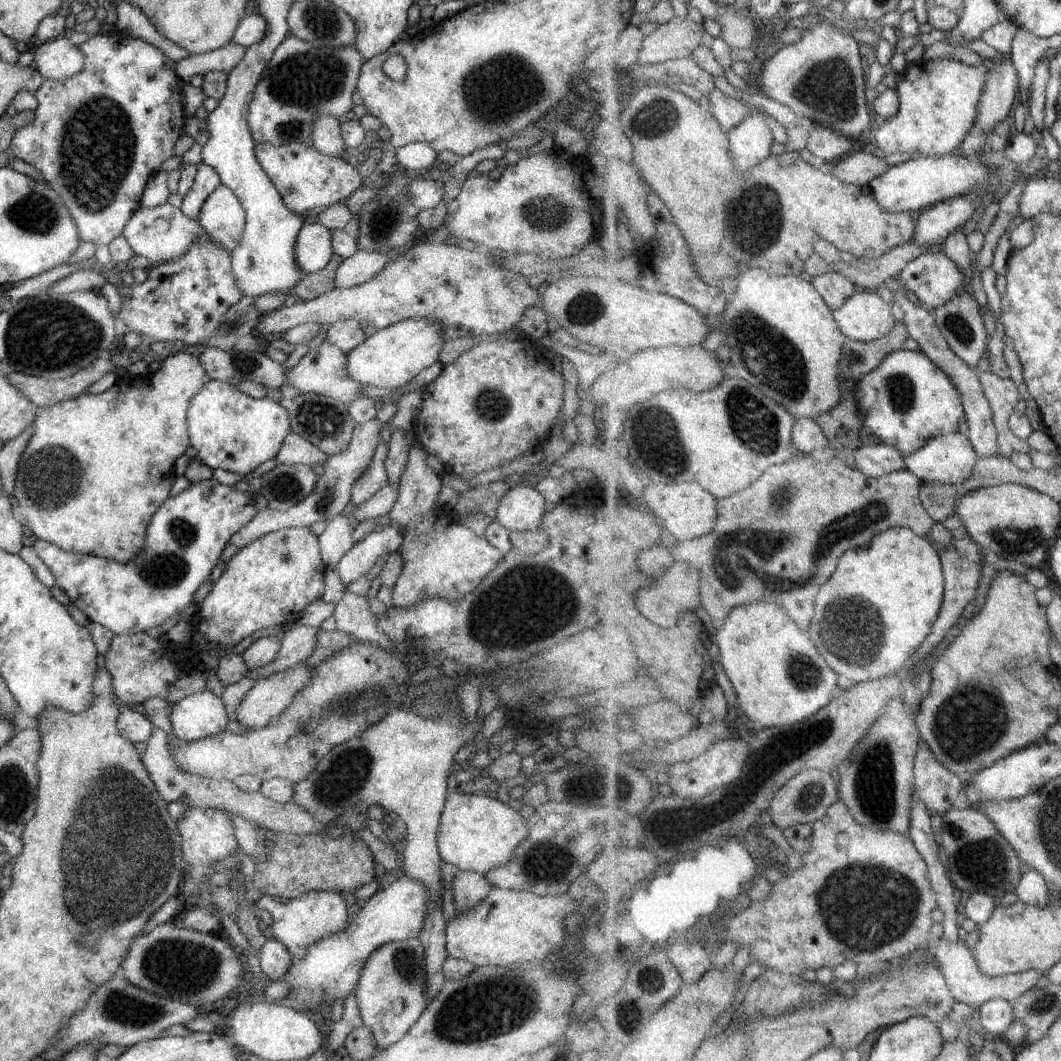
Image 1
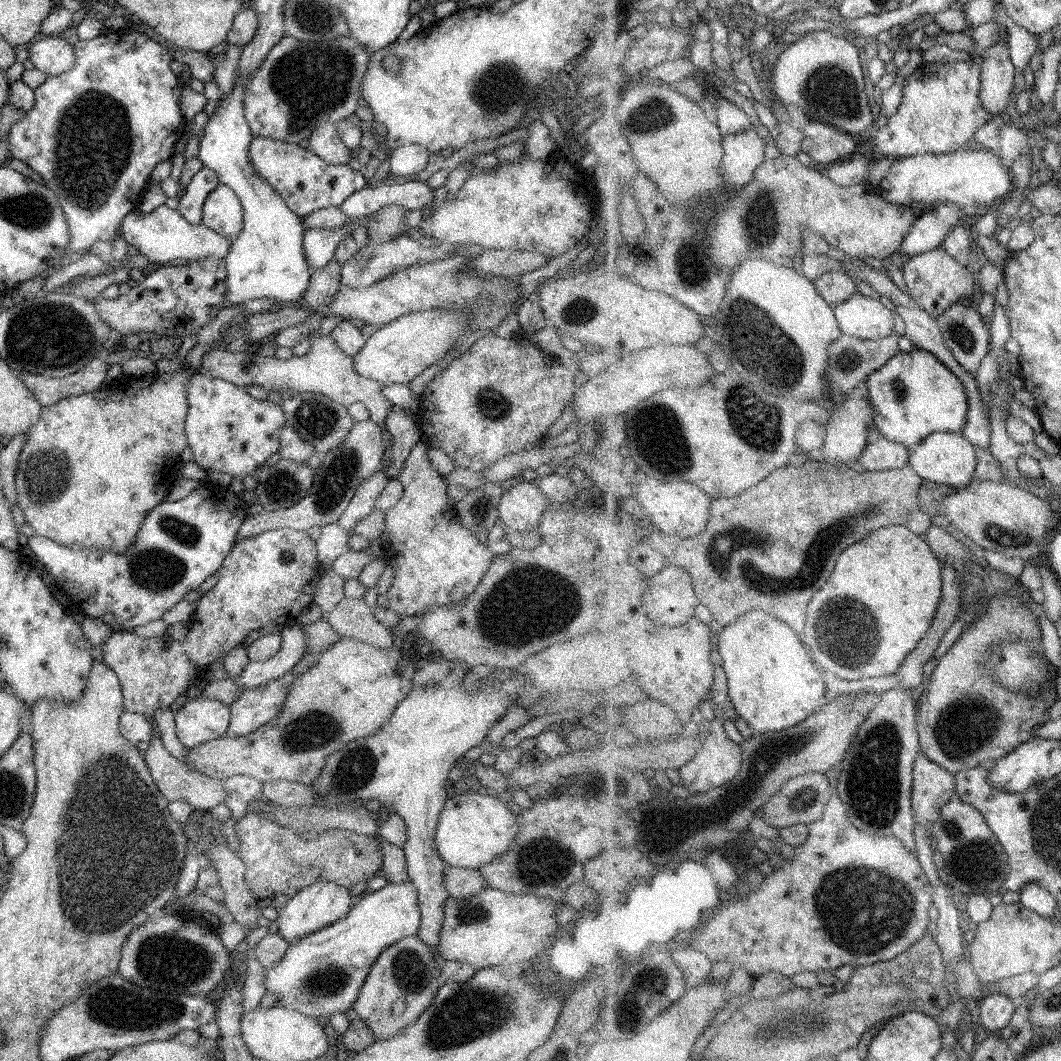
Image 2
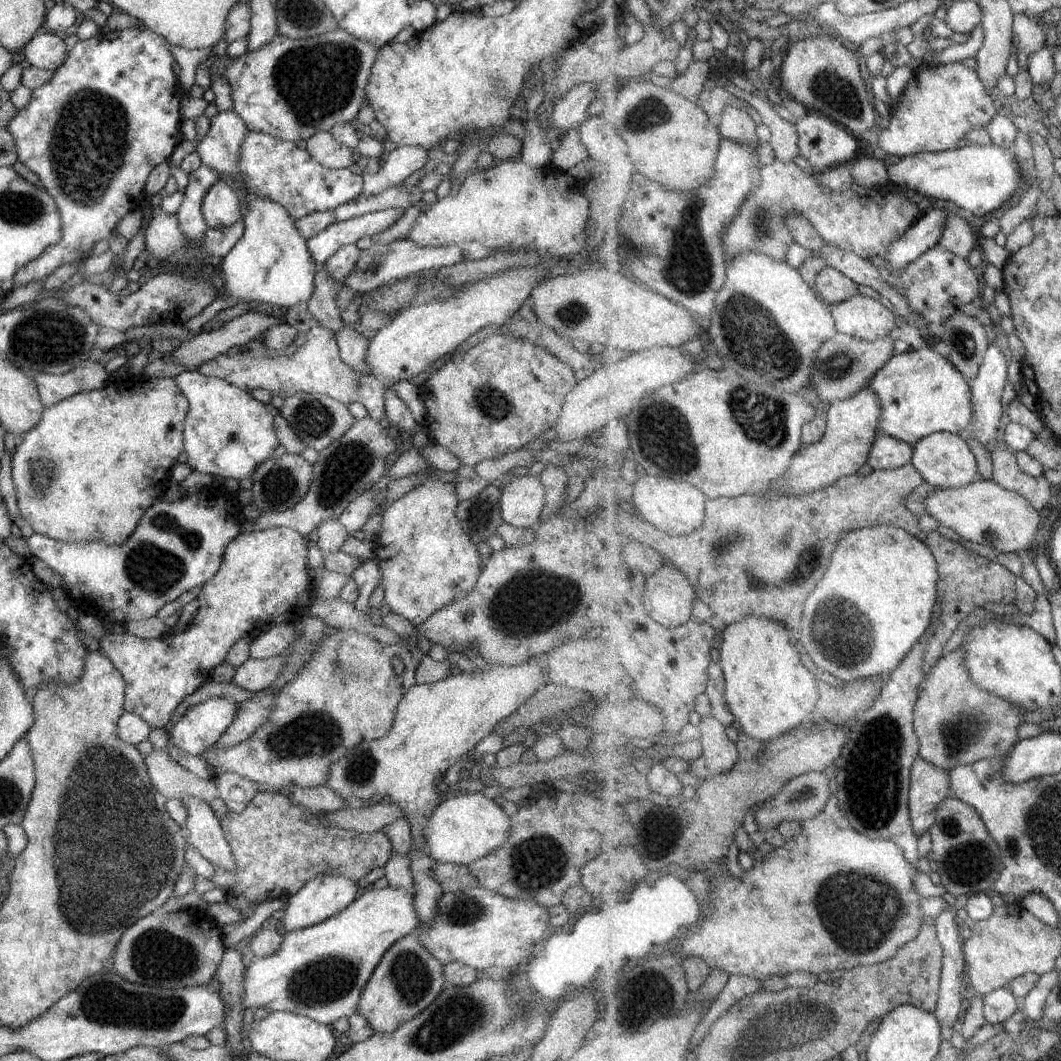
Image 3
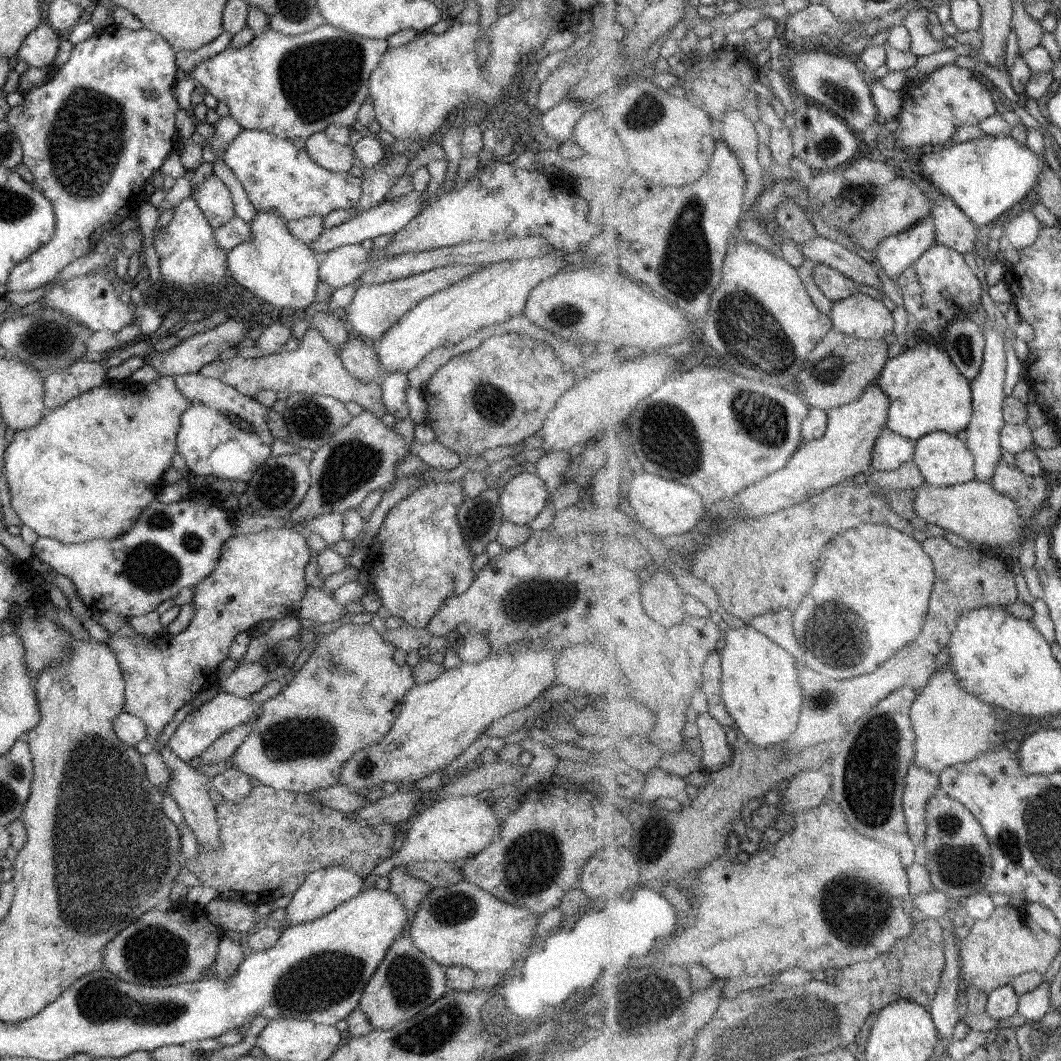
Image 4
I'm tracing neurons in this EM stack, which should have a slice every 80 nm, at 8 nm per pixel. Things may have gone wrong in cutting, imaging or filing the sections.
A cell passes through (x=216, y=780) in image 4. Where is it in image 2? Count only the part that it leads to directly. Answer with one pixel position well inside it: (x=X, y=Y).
(x=238, y=790)

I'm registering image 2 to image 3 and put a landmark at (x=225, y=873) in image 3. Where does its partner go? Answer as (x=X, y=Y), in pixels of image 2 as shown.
(x=225, y=873)

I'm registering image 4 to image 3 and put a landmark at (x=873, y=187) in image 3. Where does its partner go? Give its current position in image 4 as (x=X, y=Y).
(x=873, y=187)

